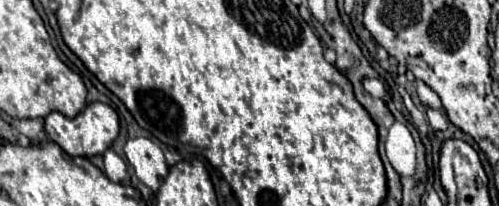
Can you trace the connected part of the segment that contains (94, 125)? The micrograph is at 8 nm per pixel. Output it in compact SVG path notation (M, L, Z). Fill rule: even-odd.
M91 102L75 118L65 118L61 112L51 112L45 118L45 132L47 132L49 140L53 140L55 144L59 144L63 148L65 154L91 158L91 156L103 154L107 148L111 148L113 140L119 134L119 116L111 106L107 106L103 102Z

